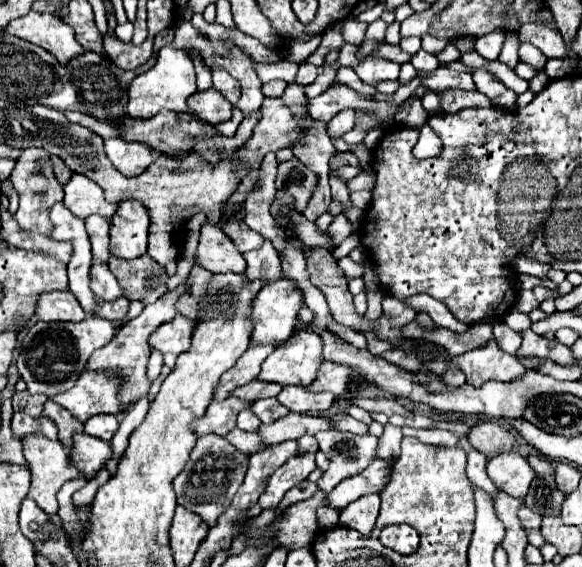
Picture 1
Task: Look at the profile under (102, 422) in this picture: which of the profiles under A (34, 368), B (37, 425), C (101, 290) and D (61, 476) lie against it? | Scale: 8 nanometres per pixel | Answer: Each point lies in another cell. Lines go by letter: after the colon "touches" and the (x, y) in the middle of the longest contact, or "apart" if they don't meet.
A: apart
B: apart
C: apart
D: apart

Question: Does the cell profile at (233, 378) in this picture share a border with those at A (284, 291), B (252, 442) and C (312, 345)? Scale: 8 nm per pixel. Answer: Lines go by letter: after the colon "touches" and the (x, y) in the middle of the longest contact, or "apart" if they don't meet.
A: touches (263, 344)
B: apart
C: touches (264, 360)

